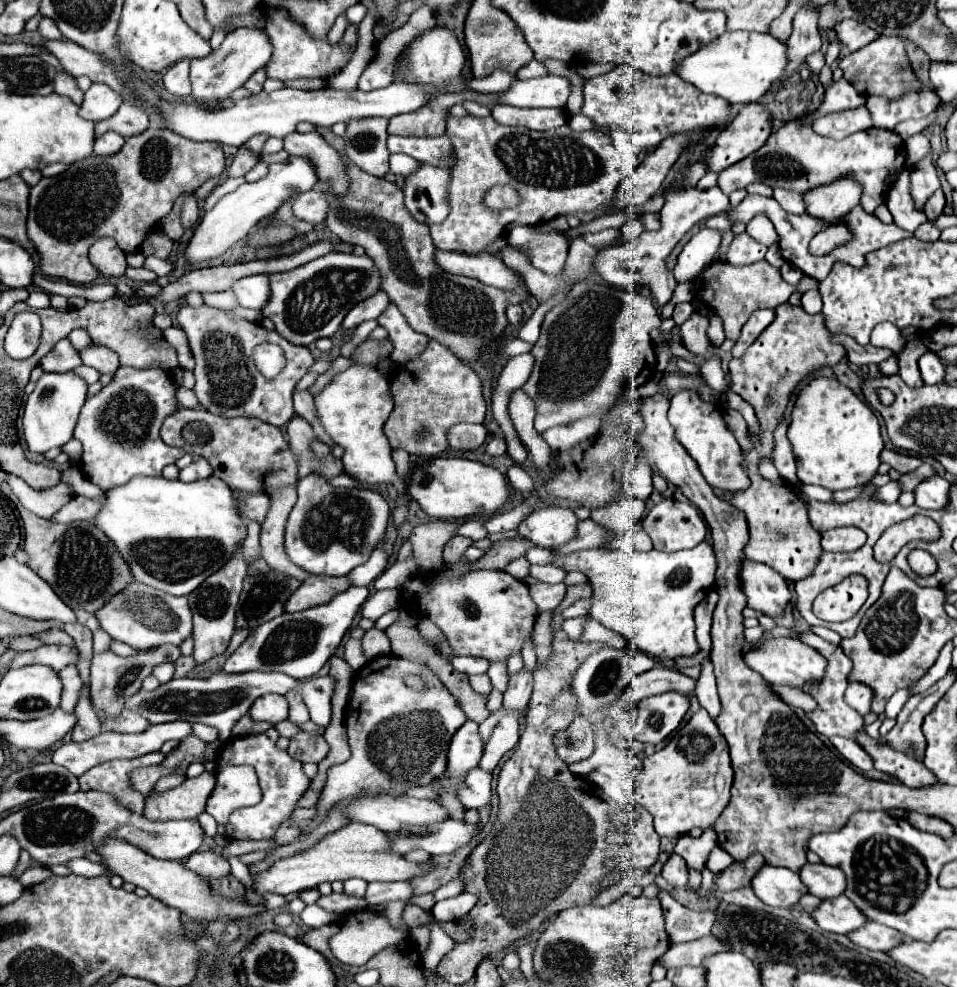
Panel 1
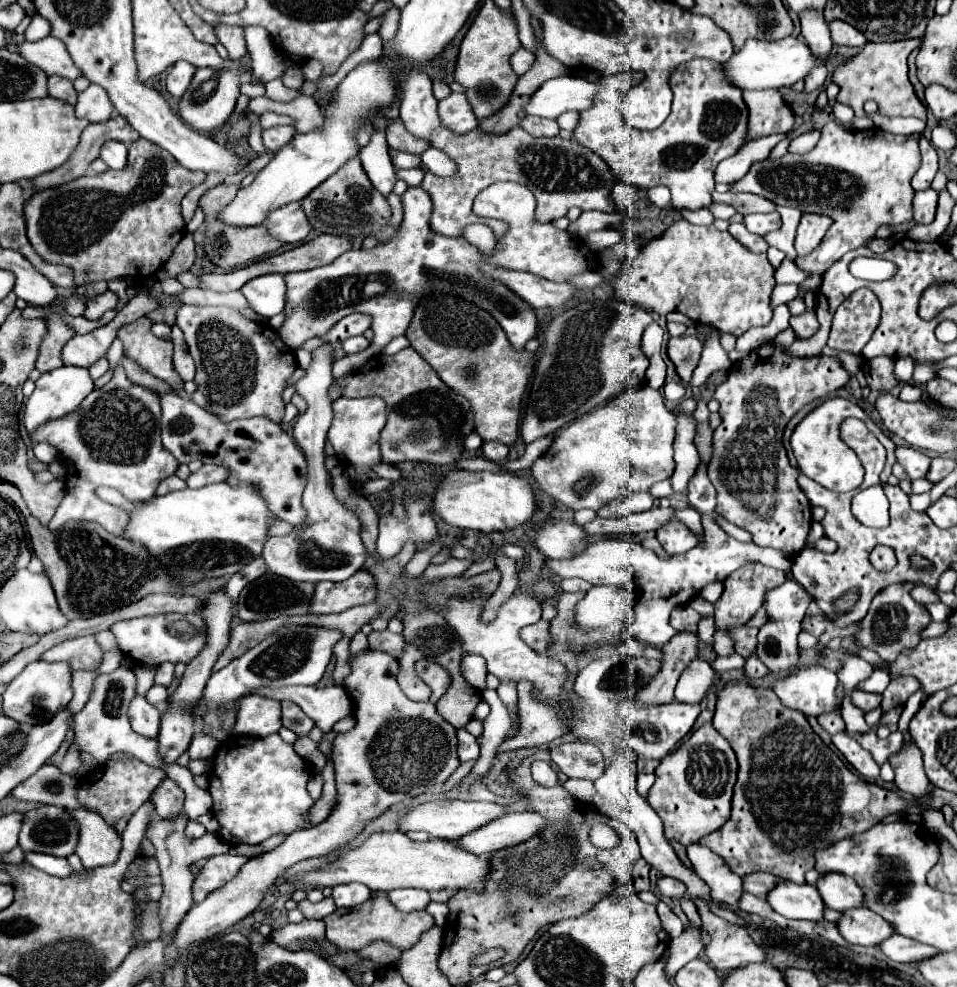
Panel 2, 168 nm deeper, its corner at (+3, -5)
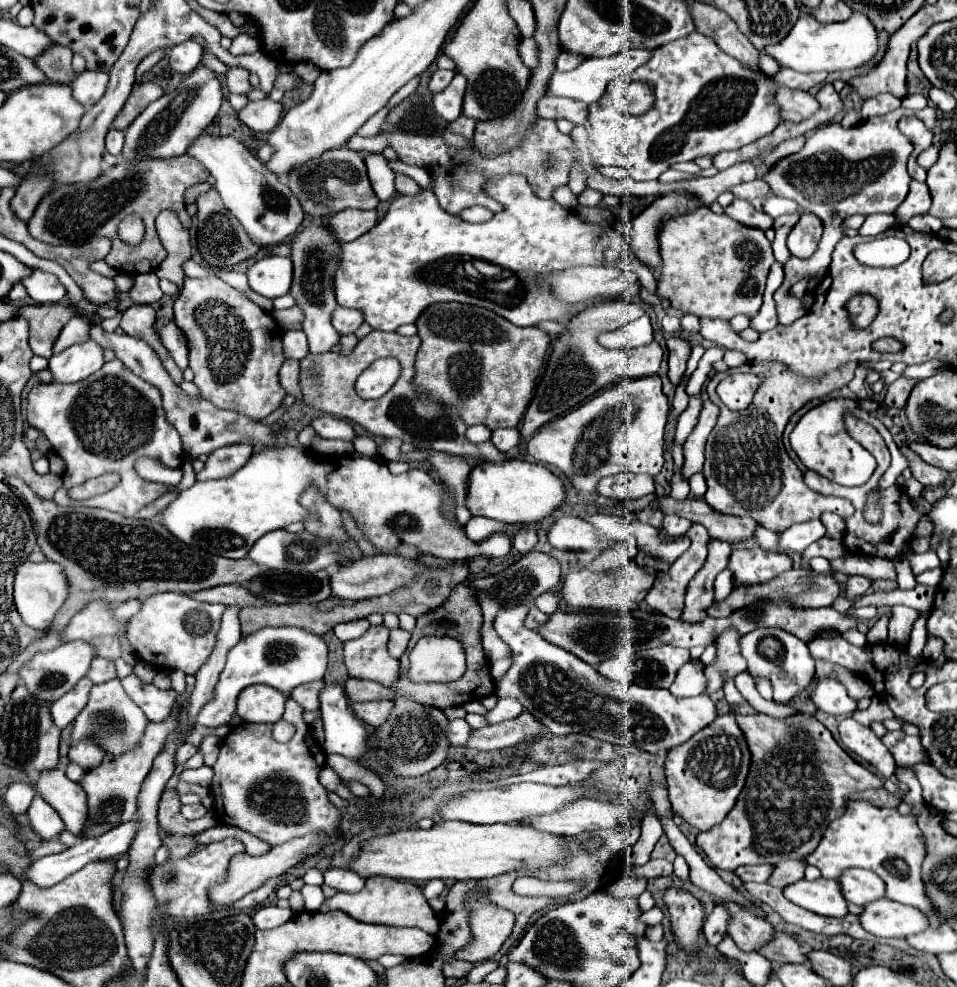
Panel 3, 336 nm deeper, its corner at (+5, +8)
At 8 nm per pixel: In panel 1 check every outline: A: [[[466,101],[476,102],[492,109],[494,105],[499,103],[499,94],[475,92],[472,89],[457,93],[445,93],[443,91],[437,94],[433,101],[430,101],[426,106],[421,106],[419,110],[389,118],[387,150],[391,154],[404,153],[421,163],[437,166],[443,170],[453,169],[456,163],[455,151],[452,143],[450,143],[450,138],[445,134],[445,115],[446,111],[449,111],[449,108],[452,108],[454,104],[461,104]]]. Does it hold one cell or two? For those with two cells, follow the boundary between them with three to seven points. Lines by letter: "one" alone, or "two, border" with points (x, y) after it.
A: two, border (444, 133), (432, 136), (389, 135)

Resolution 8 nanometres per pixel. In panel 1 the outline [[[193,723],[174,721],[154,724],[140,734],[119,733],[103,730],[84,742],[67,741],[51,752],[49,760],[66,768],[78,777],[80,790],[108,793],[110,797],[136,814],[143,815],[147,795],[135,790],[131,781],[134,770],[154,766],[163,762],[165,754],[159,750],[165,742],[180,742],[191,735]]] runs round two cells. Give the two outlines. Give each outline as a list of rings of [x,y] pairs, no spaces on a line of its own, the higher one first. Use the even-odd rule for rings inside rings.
[[[174,721],[151,725],[149,729],[140,734],[103,730],[100,734],[94,736],[94,738],[84,742],[67,741],[63,743],[55,751],[51,752],[50,755],[52,756],[49,756],[49,760],[54,762],[54,764],[59,764],[66,768],[74,776],[80,777],[90,770],[90,768],[94,768],[94,766],[98,766],[99,764],[116,759],[138,758],[144,756],[144,754],[158,752],[163,746],[162,744],[169,740],[180,742],[191,735],[192,726],[193,723],[190,722]]]
[[[158,751],[138,758],[116,759],[99,764],[78,777],[80,790],[108,793],[119,805],[143,815],[147,795],[135,790],[131,774],[134,770],[160,764],[164,758],[165,754]]]

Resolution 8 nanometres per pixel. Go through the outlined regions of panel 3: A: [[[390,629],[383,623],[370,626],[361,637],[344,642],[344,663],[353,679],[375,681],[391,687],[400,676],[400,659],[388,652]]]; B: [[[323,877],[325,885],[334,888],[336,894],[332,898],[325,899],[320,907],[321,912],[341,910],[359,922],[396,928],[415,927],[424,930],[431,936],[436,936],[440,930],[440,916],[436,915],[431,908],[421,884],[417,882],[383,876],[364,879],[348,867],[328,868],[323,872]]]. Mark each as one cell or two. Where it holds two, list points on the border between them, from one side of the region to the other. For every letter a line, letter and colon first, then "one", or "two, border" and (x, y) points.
A: one
B: two, border (365, 879), (362, 887), (356, 891), (336, 891)

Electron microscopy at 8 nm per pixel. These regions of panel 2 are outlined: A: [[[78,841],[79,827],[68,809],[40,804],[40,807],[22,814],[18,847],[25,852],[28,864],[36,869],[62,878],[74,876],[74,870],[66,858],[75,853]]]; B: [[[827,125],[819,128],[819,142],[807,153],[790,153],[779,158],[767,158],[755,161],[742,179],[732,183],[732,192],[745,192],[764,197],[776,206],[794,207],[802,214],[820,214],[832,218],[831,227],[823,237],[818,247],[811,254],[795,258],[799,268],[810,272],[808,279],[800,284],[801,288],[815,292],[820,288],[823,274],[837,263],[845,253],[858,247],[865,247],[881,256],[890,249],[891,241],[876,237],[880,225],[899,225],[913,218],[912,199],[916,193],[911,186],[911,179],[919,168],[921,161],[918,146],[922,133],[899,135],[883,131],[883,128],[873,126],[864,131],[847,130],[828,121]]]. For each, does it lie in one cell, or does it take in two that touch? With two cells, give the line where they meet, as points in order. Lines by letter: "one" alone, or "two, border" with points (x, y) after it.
A: two, border (25, 852), (42, 852), (65, 858)
B: one

